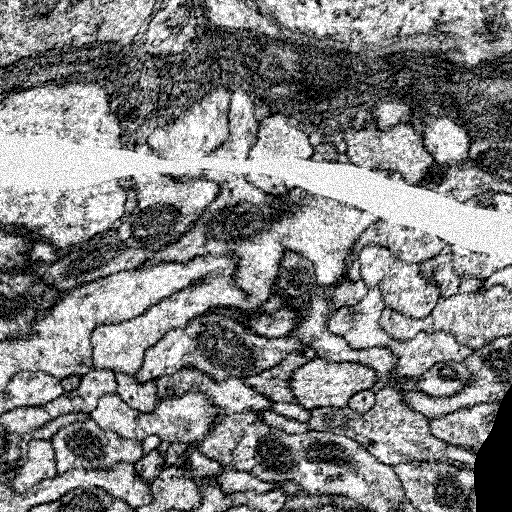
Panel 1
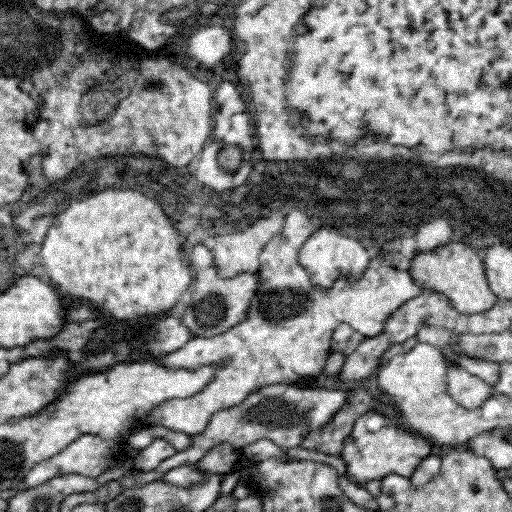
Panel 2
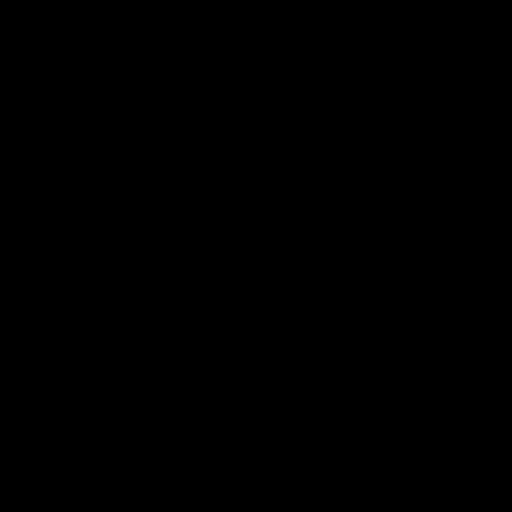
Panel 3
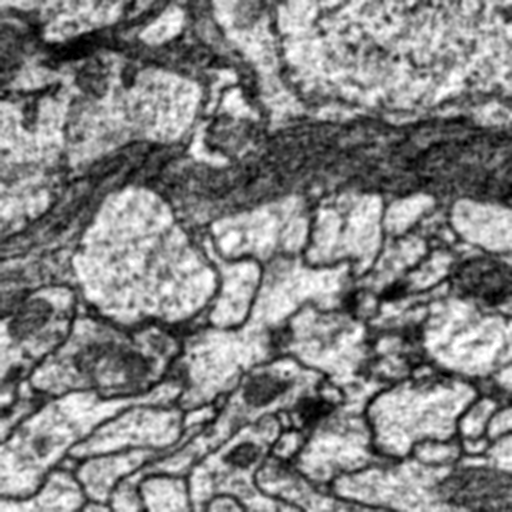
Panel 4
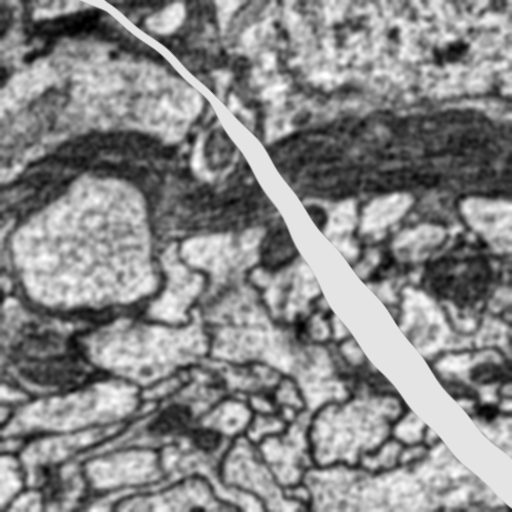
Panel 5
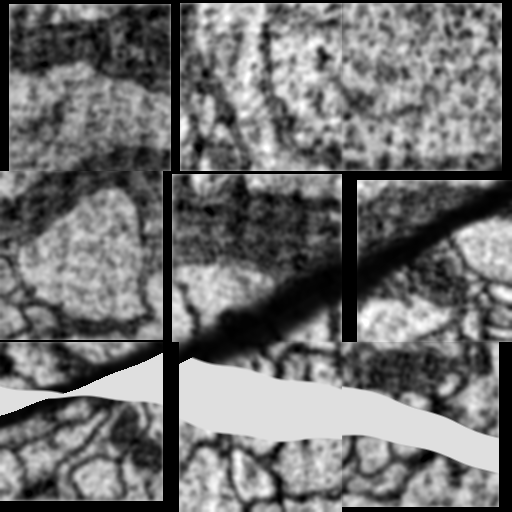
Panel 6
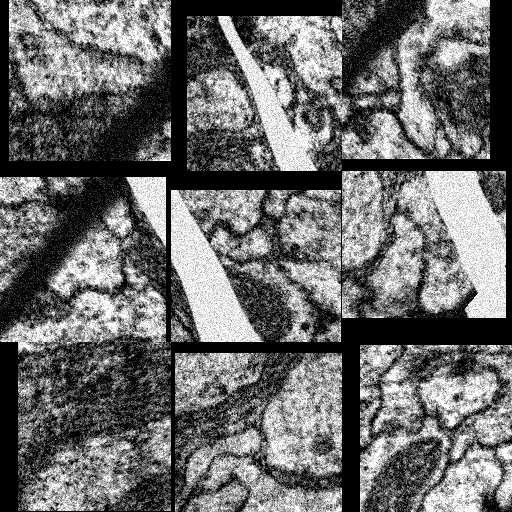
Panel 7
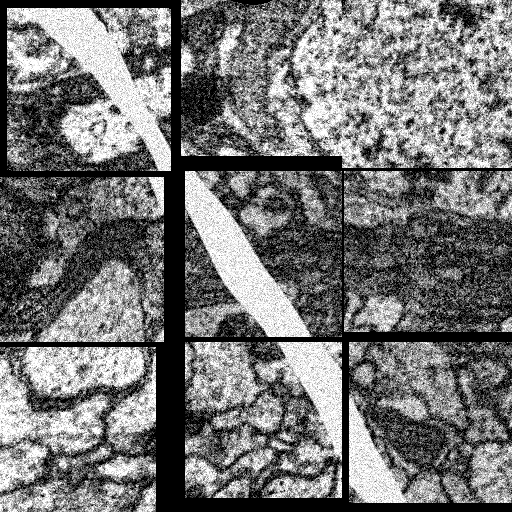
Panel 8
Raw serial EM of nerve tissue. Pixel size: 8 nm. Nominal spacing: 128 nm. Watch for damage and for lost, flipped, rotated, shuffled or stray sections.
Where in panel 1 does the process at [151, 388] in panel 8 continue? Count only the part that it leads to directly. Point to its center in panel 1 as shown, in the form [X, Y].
[168, 208]

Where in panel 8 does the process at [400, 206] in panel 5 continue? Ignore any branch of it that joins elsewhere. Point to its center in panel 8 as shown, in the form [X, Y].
[382, 311]

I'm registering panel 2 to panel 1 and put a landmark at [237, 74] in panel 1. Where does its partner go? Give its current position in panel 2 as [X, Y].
[291, 190]

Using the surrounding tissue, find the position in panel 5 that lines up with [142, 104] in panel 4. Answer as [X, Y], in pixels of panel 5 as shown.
[144, 87]

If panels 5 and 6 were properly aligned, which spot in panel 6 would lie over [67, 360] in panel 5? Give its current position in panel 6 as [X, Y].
[78, 351]

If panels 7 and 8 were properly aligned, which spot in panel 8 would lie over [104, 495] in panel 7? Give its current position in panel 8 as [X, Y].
[66, 224]

